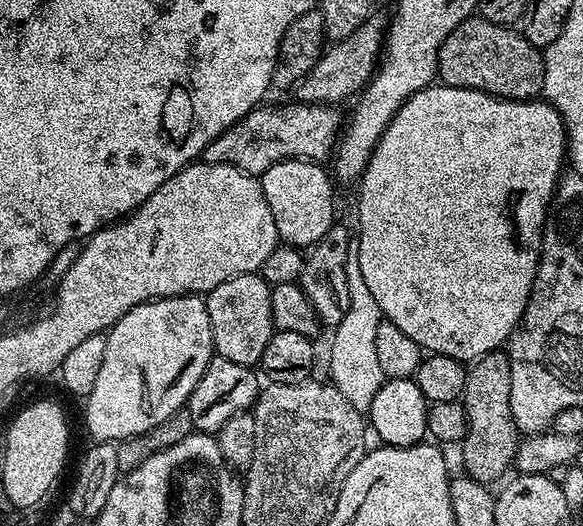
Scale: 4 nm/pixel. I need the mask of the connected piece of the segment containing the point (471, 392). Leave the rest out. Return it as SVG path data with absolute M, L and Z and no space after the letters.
M498 350L480 356L468 365L465 388L459 397L465 405L465 439L460 441L461 460L465 463L464 475L480 484L493 483L508 468L514 467L517 458L519 433L511 414L511 362L508 351Z

